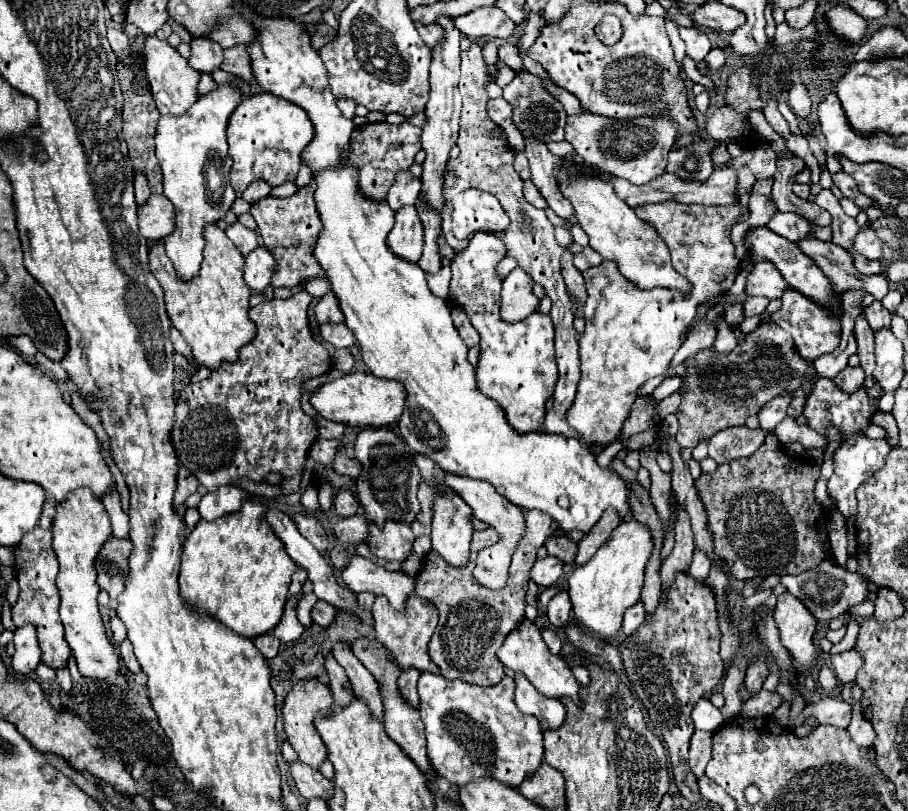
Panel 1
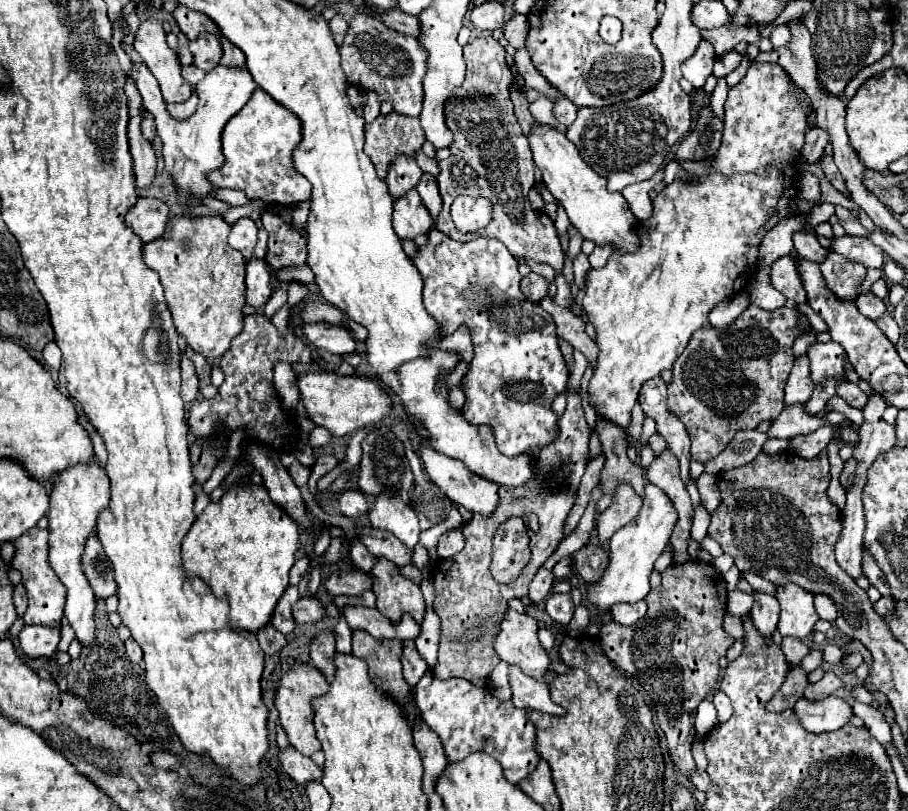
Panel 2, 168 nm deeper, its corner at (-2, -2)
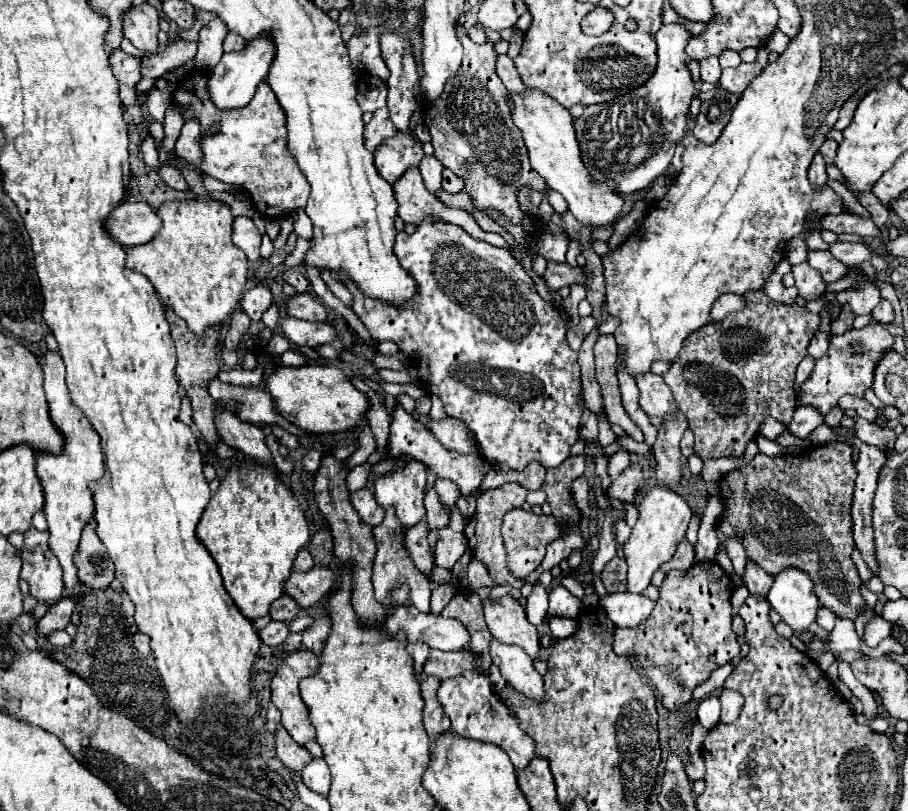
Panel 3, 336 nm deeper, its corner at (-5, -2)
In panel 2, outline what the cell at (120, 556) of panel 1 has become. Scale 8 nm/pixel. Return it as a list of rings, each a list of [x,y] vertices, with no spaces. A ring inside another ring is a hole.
[[[95,532],[89,534],[89,538],[85,542],[85,552],[81,556],[81,568],[97,598],[109,598],[117,592],[115,578],[113,578],[113,566],[105,558],[103,546],[101,546],[99,538],[95,536]]]

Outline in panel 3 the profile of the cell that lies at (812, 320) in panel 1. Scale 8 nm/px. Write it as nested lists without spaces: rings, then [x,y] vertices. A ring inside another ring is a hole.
[[[866,326],[862,330],[848,330],[842,336],[836,336],[836,346],[828,348],[828,354],[820,358],[810,374],[810,378],[802,384],[802,396],[800,404],[812,404],[822,414],[826,414],[830,408],[834,408],[844,394],[862,396],[866,388],[872,386],[872,372],[874,364],[880,360],[880,354],[884,350],[892,348],[892,334],[886,330],[886,326]]]

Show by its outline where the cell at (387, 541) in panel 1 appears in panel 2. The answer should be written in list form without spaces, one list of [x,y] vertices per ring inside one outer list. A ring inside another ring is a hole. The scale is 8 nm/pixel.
[[[377,496],[373,502],[373,510],[369,512],[369,520],[373,528],[393,532],[409,548],[419,542],[421,530],[417,514],[401,496]]]

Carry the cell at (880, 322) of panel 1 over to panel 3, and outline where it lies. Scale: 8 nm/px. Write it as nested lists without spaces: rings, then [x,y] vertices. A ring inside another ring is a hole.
[[[864,282],[862,286],[856,286],[854,290],[848,290],[848,292],[838,292],[836,294],[836,300],[840,304],[844,304],[848,300],[848,304],[852,306],[854,314],[860,316],[860,314],[870,314],[874,310],[874,306],[880,304],[882,296],[880,296],[880,290],[878,286],[874,286],[872,282]]]

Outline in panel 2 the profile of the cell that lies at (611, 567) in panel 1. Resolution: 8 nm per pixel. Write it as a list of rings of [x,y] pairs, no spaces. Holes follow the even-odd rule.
[[[653,484],[645,486],[643,506],[633,522],[623,526],[611,538],[611,564],[599,582],[587,586],[587,598],[591,604],[599,608],[611,608],[617,602],[639,602],[649,594],[649,574],[653,570],[655,560],[669,544],[669,536],[677,522],[677,510],[673,502]]]

